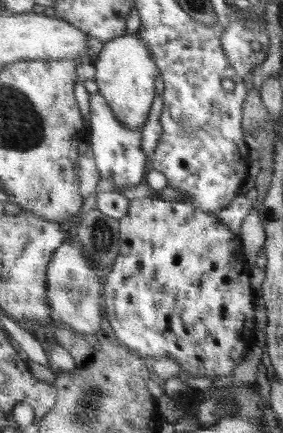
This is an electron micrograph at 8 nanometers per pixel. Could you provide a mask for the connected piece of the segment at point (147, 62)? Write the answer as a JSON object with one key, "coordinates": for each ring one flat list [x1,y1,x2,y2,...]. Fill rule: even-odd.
{"coordinates":[[125,34,106,41,93,65,96,70,94,80,99,88,98,93,111,105,114,115,127,128,142,128,156,96,154,78,161,73,147,41,136,34]]}

